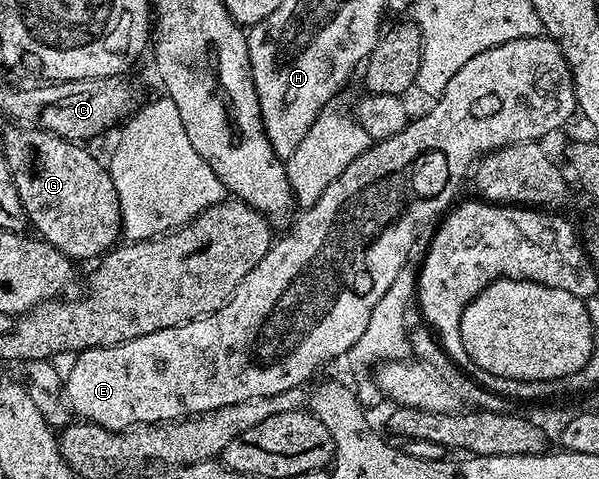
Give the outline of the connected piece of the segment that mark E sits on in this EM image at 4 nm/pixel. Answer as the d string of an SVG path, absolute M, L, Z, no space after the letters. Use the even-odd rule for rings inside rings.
M545 35L530 37L529 39L513 39L509 43L501 43L497 47L493 47L489 51L481 51L481 55L473 55L473 59L469 59L469 63L465 63L465 67L461 67L461 71L457 71L457 75L453 75L453 79L449 79L445 91L440 97L434 98L432 105L435 106L424 117L419 117L416 121L414 118L399 134L372 143L360 157L353 159L353 163L349 163L349 167L345 167L345 171L341 171L341 175L337 175L337 179L333 179L333 183L329 183L329 187L325 187L321 199L317 199L317 203L313 203L313 207L303 209L300 212L299 221L293 222L291 230L280 241L278 238L272 244L271 250L265 255L265 259L261 259L261 263L257 263L257 267L253 267L253 271L249 271L249 275L245 275L245 279L241 279L235 294L217 311L213 311L207 317L193 319L184 325L165 327L161 331L141 335L137 339L129 339L116 345L99 345L96 349L82 350L72 360L76 361L72 363L71 370L65 373L65 401L70 406L72 414L84 422L100 425L106 429L130 429L133 425L162 425L168 421L181 421L188 417L198 417L200 413L229 407L233 403L241 403L245 399L277 395L277 391L289 391L289 387L306 386L308 384L306 381L322 365L327 365L330 361L337 360L338 357L346 358L350 354L353 343L357 343L357 339L361 339L365 326L369 323L369 315L373 315L373 307L377 307L379 294L383 293L383 289L385 289L385 281L383 281L385 231L393 231L393 215L401 215L401 217L395 219L395 231L397 233L395 233L395 241L391 237L389 247L408 247L411 244L411 239L415 236L416 229L419 229L419 226L423 227L423 223L427 221L428 217L431 217L431 214L443 215L452 208L459 184L466 177L468 180L473 166L480 158L488 153L494 153L496 149L504 149L506 145L516 145L522 141L542 142L545 135L563 126L571 115L575 115L577 111L575 88L572 85L572 75L568 71L568 65L565 63L564 56L561 55L560 48L557 47L555 41ZM369 165L389 165L389 183L385 183L385 187L383 187L387 191L385 199L381 199L381 195L377 195L377 193L381 193L381 179L377 179L377 173ZM345 187L349 191L361 191L361 187L363 187L367 193L369 191L371 191L371 195L375 193L375 199L379 199L381 203L371 203L375 199L351 199L351 209L345 209L347 205L345 203L341 205L341 199L339 199L341 191L345 191ZM365 209L367 209L367 215L371 213L371 221L361 219L361 217L365 217ZM337 223L345 223L343 227L349 227L351 223L369 223L371 225L369 235L367 235L369 249L365 251L365 247L361 247L361 259L355 261L349 255L345 257L345 255L339 255L339 253L333 251L335 239L337 239Z

